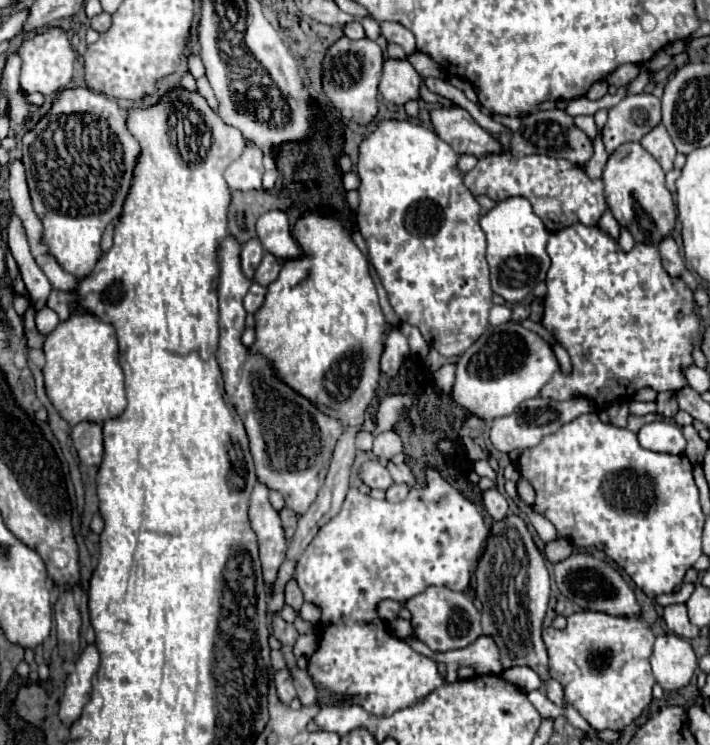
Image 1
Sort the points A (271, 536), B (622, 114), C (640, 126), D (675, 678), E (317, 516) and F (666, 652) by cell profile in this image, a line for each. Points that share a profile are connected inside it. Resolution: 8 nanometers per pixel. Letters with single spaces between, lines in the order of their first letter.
A
B C
D F
E

